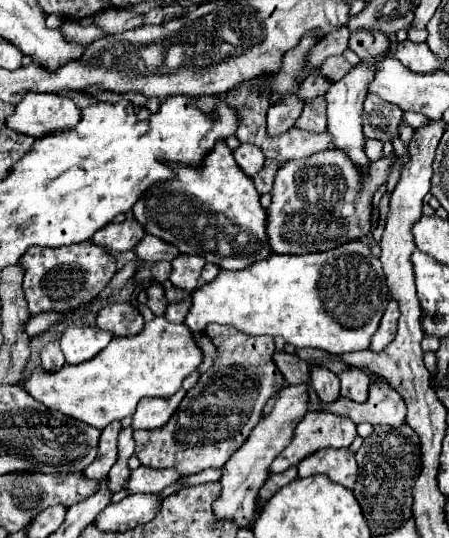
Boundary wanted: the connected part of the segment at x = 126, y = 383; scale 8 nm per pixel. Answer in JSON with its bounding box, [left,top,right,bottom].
[24,317,204,429]

